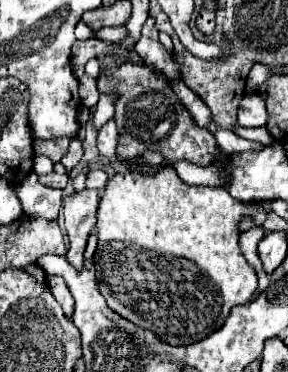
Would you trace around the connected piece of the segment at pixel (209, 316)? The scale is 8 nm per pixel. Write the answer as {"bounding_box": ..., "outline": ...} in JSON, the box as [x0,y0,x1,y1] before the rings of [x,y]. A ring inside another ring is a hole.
{"bounding_box":[94,166,268,346],"outline":[[[164,166],[158,172],[154,172],[154,176],[146,176],[142,172],[118,172],[110,178],[108,186],[102,192],[102,200],[98,206],[98,250],[94,254],[94,270],[96,270],[96,282],[98,288],[102,292],[102,296],[106,298],[108,306],[120,314],[122,318],[134,322],[140,328],[146,328],[150,332],[154,332],[158,338],[162,338],[162,342],[172,344],[172,346],[182,346],[182,344],[194,344],[206,336],[210,336],[210,332],[216,332],[218,328],[222,328],[222,324],[226,322],[226,316],[230,314],[230,308],[238,306],[238,304],[246,304],[252,300],[254,290],[258,288],[258,278],[254,268],[246,262],[246,258],[240,252],[238,246],[238,238],[240,238],[240,220],[242,218],[252,218],[254,226],[262,226],[268,218],[268,214],[264,212],[262,204],[242,204],[232,200],[232,196],[226,192],[226,188],[214,188],[214,186],[188,186],[184,184],[176,170],[172,166]]]}

